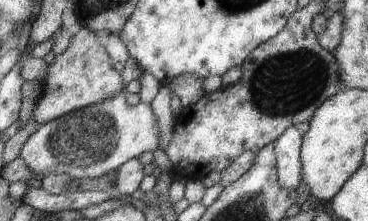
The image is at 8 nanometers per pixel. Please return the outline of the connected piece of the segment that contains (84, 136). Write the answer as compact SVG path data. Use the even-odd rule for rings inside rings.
M122 90L116 98L106 100L102 104L84 108L84 110L76 110L72 114L66 114L54 122L48 122L44 126L40 126L40 130L36 134L30 136L30 140L26 142L20 158L26 162L26 166L34 172L34 174L70 174L72 180L74 178L98 178L110 172L120 170L126 162L130 162L132 158L138 158L144 152L156 152L160 146L160 128L158 128L158 118L152 112L150 104L138 104L138 106L130 106L126 102L126 90Z

